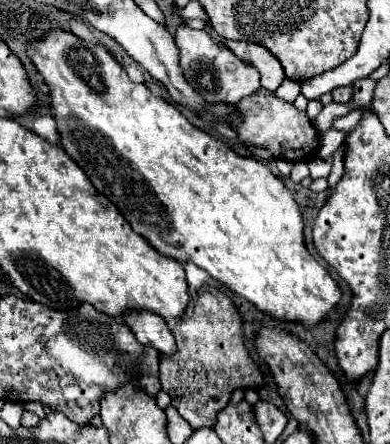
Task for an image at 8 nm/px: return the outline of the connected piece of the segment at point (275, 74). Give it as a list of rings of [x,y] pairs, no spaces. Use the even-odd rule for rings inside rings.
[[[223,39],[223,43],[245,63],[251,63],[259,75],[261,75],[261,87],[267,91],[277,91],[277,87],[283,83],[285,73],[281,69],[281,63],[273,53],[269,53],[265,47],[257,43],[247,43],[247,41],[231,41]]]

